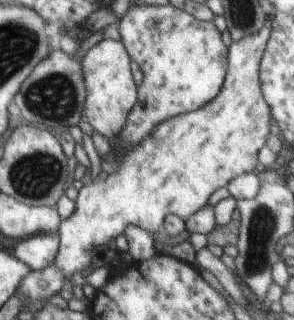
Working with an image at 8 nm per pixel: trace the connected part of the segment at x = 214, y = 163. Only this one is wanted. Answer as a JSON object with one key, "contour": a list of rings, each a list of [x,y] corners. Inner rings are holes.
{"contour":[[[268,22],[266,25],[261,27],[260,31],[257,31],[252,35],[247,35],[238,41],[232,42],[228,48],[228,65],[225,80],[223,81],[220,93],[212,101],[209,101],[200,109],[174,116],[173,118],[158,124],[150,136],[148,136],[139,146],[133,148],[123,157],[118,170],[114,174],[108,175],[106,179],[99,178],[98,180],[94,181],[85,181],[83,187],[79,190],[78,197],[75,201],[75,210],[73,214],[70,217],[63,219],[59,225],[59,250],[54,263],[41,270],[32,270],[21,281],[18,291],[16,292],[20,292],[21,294],[28,296],[31,300],[45,302],[51,295],[58,294],[66,279],[70,278],[74,280],[78,278],[80,272],[84,271],[84,269],[86,269],[86,267],[92,263],[89,252],[94,249],[94,247],[106,245],[110,239],[115,239],[118,237],[118,235],[123,234],[124,230],[126,230],[130,225],[141,227],[152,235],[152,233],[160,229],[160,226],[164,223],[164,218],[168,214],[174,214],[181,217],[183,220],[187,220],[191,215],[194,215],[196,211],[207,205],[210,195],[212,195],[216,189],[220,189],[220,187],[227,187],[228,183],[230,183],[230,181],[232,181],[235,177],[252,173],[257,169],[257,167],[259,167],[259,161],[257,158],[258,152],[266,145],[266,139],[268,139],[268,134],[270,133],[270,119],[272,119],[270,106],[265,102],[262,95],[259,78],[259,65],[269,40],[270,31],[271,26]]]}

